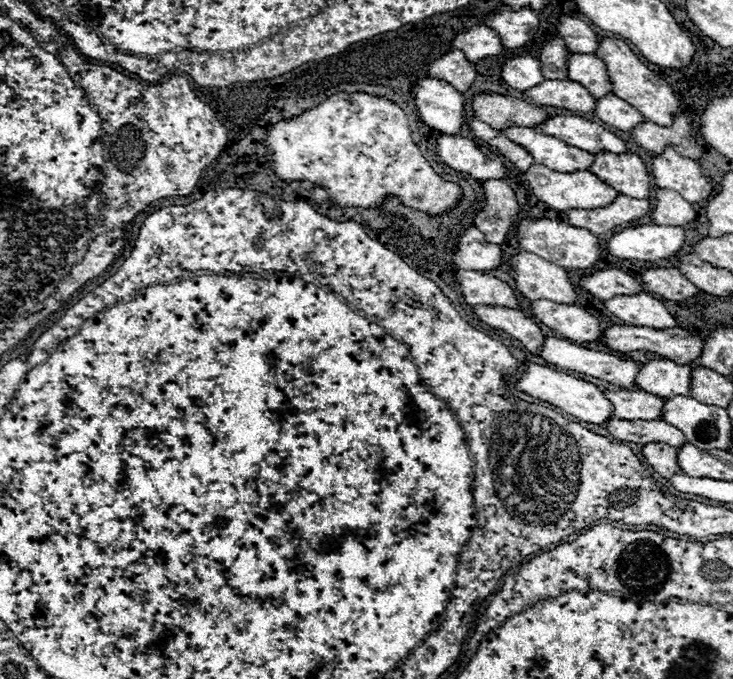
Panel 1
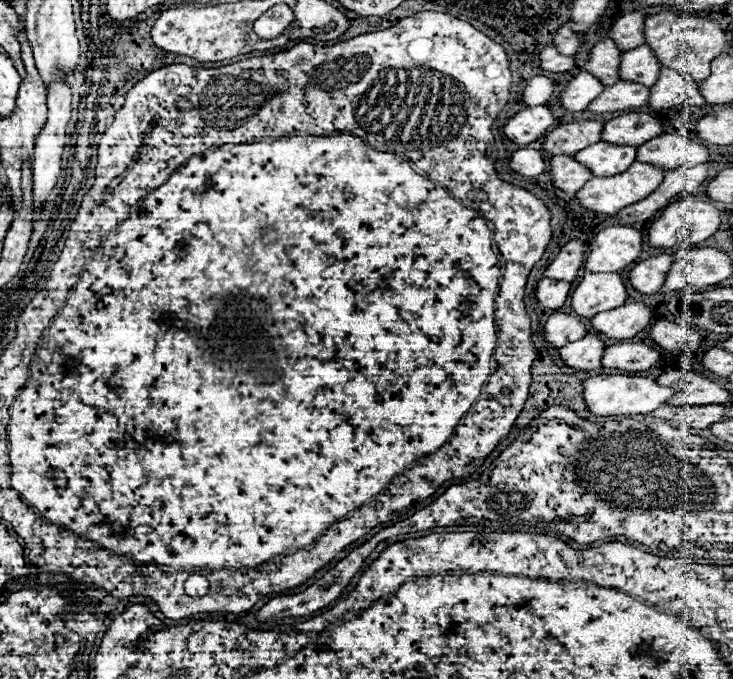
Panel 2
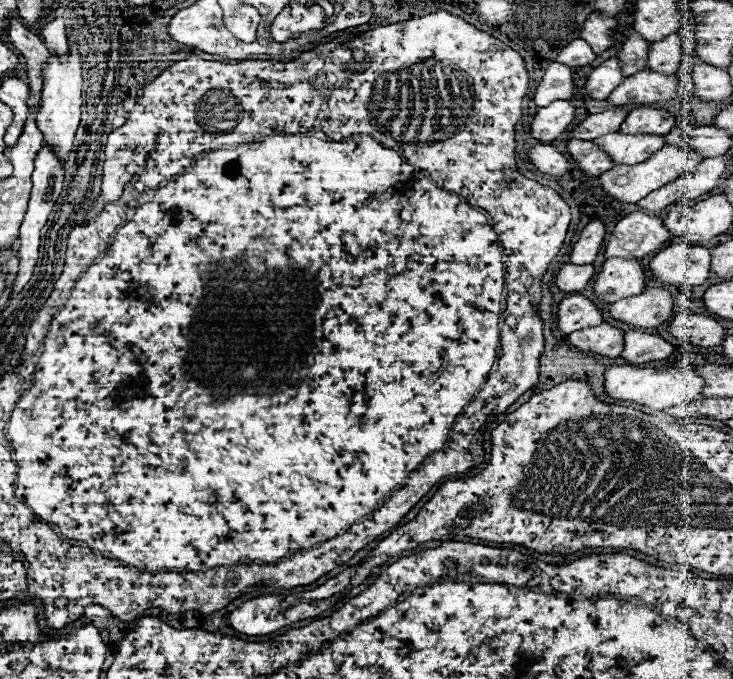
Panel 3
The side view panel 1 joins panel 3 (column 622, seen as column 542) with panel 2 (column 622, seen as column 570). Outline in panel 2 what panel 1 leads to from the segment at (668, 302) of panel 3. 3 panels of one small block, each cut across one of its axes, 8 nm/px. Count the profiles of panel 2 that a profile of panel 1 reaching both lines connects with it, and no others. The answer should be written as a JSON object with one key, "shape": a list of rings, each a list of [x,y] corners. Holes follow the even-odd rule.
{"shape":[[[626,302],[620,308],[600,312],[590,318],[592,328],[612,340],[626,340],[646,330],[652,320],[652,310],[642,302]]]}

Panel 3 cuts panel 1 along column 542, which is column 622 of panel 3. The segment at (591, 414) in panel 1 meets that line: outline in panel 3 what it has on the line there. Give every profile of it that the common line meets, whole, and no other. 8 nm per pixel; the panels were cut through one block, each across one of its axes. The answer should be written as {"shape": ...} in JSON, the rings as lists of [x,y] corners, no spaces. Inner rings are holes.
{"shape":[[[612,366],[604,372],[604,392],[614,400],[628,400],[636,402],[654,410],[664,410],[688,400],[702,398],[704,380],[696,376],[696,370],[690,368],[632,368],[632,366]]]}

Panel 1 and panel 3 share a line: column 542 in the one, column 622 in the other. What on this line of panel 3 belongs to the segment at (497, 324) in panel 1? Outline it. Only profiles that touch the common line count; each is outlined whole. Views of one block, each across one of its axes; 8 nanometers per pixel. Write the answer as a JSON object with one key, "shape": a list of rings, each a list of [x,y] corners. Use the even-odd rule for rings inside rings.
{"shape":[[[604,322],[594,328],[572,332],[568,336],[568,342],[580,352],[600,354],[604,358],[618,358],[624,344],[624,334],[618,328]]]}

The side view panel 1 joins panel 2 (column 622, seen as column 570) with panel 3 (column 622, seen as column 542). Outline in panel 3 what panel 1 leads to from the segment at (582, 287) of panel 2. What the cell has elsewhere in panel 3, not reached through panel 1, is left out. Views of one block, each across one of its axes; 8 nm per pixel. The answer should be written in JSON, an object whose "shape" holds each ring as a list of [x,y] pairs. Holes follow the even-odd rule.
{"shape":[[[608,258],[594,278],[594,296],[606,304],[644,292],[644,270],[638,260]]]}

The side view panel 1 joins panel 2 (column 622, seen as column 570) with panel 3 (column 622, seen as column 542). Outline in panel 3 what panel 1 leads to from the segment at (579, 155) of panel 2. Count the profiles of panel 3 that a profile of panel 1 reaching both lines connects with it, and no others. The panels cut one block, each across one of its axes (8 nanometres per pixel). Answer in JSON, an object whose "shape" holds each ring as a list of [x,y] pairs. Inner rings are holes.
{"shape":[[[604,134],[594,144],[610,156],[614,164],[640,164],[664,146],[660,136],[652,134]]]}

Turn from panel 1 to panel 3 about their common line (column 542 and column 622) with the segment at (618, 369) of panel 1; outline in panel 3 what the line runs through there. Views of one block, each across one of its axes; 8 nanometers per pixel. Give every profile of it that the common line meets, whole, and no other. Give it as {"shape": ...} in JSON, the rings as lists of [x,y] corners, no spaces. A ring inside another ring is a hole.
{"shape":[[[632,330],[624,334],[624,348],[620,358],[630,364],[646,364],[654,360],[664,360],[672,354],[672,344],[656,334],[646,334],[640,330]]]}

